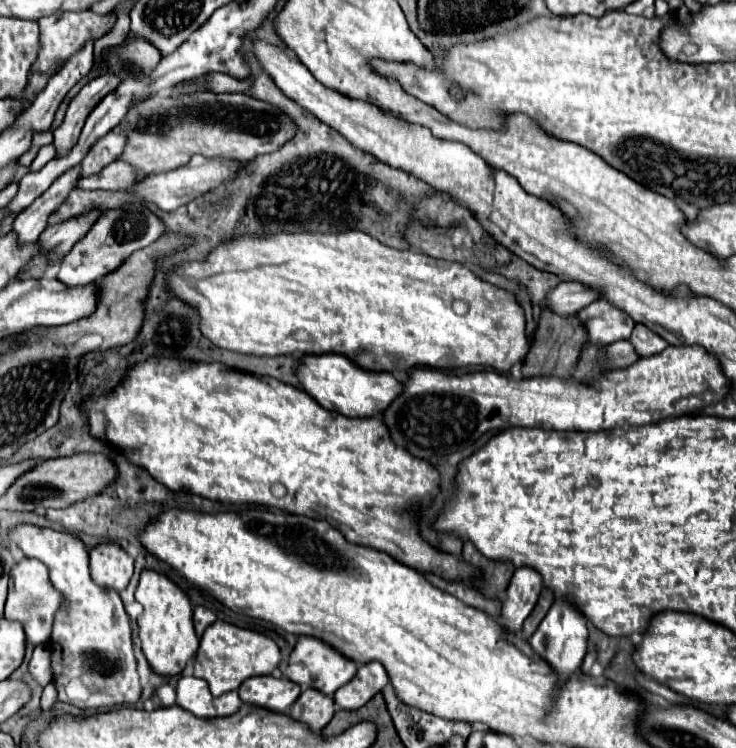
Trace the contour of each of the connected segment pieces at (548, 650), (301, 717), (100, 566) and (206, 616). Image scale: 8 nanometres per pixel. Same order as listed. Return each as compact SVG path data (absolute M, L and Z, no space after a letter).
M557 598L557 602L551 604L545 620L539 624L537 632L531 636L531 648L545 658L553 670L565 680L569 674L573 674L587 654L587 620L581 616L577 606L573 606L567 598Z
M313 688L301 692L301 696L295 700L295 704L289 710L291 718L309 724L313 732L321 732L329 724L333 714L335 714L333 698Z
M103 542L91 548L91 576L99 586L121 592L133 576L133 558L117 544Z
M197 606L195 612L193 612L193 616L195 616L195 630L197 630L197 636L201 636L201 634L205 632L205 628L215 622L215 614L213 614L209 608L205 608L205 606Z

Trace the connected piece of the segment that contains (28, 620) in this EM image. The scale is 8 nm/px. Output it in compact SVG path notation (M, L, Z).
M23 558L13 568L11 578L13 578L13 590L7 596L5 618L21 622L29 642L45 644L51 638L51 628L53 628L55 612L63 606L63 596L53 588L53 584L49 580L49 568L43 562L39 562L39 560Z

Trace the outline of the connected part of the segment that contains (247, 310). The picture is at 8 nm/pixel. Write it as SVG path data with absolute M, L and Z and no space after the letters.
M341 232L341 234L277 234L273 238L261 236L241 236L213 248L205 262L185 262L175 268L169 276L171 288L179 298L199 310L201 332L219 348L227 348L241 354L257 356L309 356L309 354L341 354L349 358L355 366L369 372L393 372L409 370L415 366L427 366L435 370L467 368L467 366L491 366L501 374L507 374L513 364L523 362L529 352L529 336L525 332L525 312L515 300L515 294L497 288L481 278L477 278L467 266L443 262L421 252L395 250L365 232Z

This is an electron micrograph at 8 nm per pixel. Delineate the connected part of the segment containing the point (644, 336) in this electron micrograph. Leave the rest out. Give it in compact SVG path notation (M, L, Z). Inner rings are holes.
M637 324L633 328L633 334L631 334L629 340L633 342L639 356L653 356L653 354L659 354L667 348L667 342L643 324Z

